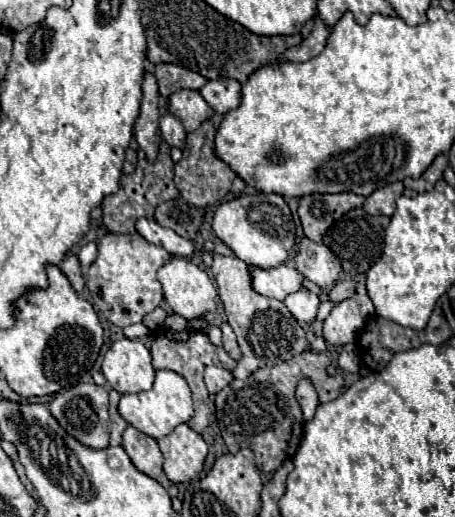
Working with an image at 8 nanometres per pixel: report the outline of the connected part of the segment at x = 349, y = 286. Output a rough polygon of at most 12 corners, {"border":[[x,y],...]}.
{"border":[[355,280],[337,282],[327,296],[341,302],[355,294]]}

